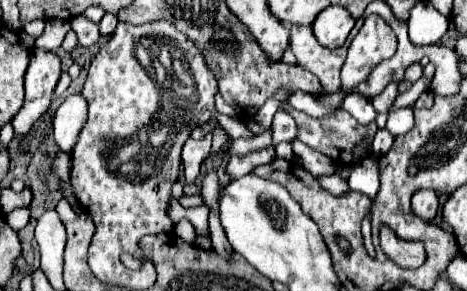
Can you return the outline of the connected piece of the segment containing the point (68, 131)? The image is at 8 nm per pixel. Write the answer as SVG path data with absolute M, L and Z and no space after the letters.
M72 94L64 98L64 102L58 106L52 124L54 124L54 138L62 152L72 152L74 144L78 142L82 126L86 124L88 118L86 104L88 102L82 94Z

